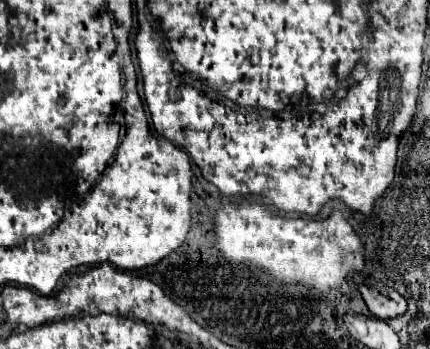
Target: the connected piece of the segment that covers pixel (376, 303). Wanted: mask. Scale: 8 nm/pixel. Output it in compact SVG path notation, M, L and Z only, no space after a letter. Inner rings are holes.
M360 283L358 289L360 289L370 313L374 317L382 319L382 321L400 317L400 315L404 315L408 311L406 299L398 291L386 287L384 283L376 283L374 287L368 287L368 285Z

